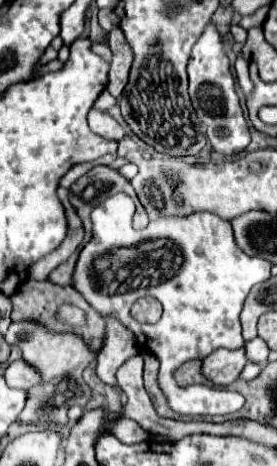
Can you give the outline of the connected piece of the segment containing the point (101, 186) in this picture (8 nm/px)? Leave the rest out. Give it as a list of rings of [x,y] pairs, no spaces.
[[[94,167],[70,187],[70,203],[76,209],[78,217],[82,219],[82,225],[86,229],[86,237],[82,243],[86,243],[86,239],[90,239],[92,207],[100,201],[100,197],[110,197],[120,191],[128,193],[134,199],[134,203],[140,205],[130,181],[124,179],[116,169],[110,169],[110,167]]]

